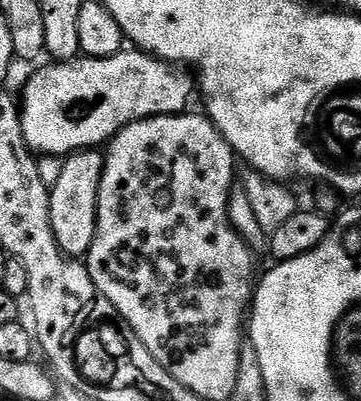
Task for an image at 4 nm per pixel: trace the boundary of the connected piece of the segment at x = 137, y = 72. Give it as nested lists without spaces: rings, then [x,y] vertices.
[[[122,49],[119,53],[102,59],[78,57],[72,61],[53,61],[48,65],[50,67],[39,68],[26,81],[25,92],[19,95],[25,146],[42,156],[68,157],[74,151],[100,148],[135,121],[156,115],[182,114],[188,108],[185,106],[188,105],[189,98],[195,95],[194,76],[184,66],[166,63],[164,59],[140,49]]]

